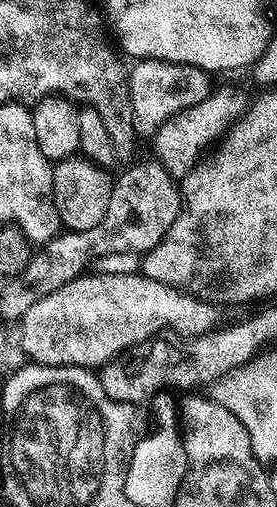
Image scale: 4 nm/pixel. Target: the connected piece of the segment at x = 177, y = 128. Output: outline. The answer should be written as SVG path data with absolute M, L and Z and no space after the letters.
M217 84L213 91L202 103L166 119L162 127L154 135L156 141L155 160L160 162L170 175L177 179L182 179L191 173L200 164L205 156L207 147L211 141L219 142L228 133L233 125L244 116L244 112L250 105L250 99L240 89L235 89L232 85Z

